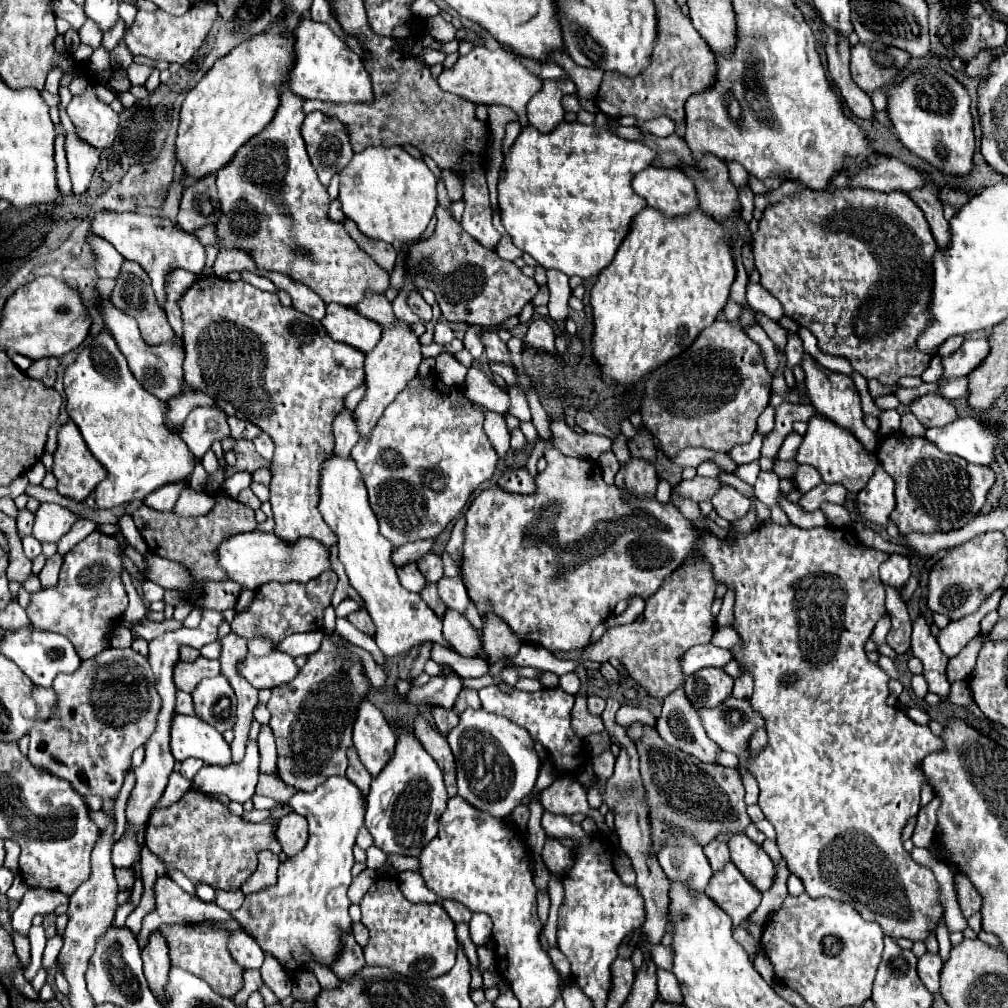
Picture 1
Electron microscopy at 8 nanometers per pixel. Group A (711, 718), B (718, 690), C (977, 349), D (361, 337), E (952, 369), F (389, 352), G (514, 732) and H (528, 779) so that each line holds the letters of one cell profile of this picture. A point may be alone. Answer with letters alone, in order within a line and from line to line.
A
B
C E
D
F
G H

